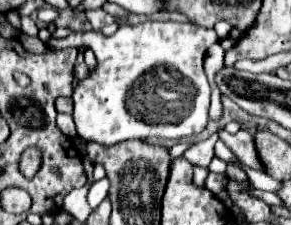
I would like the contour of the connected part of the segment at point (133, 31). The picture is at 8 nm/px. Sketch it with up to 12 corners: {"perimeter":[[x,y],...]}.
{"perimeter":[[145,21],[52,36],[93,49],[81,139],[181,139],[207,127],[213,29]]}

